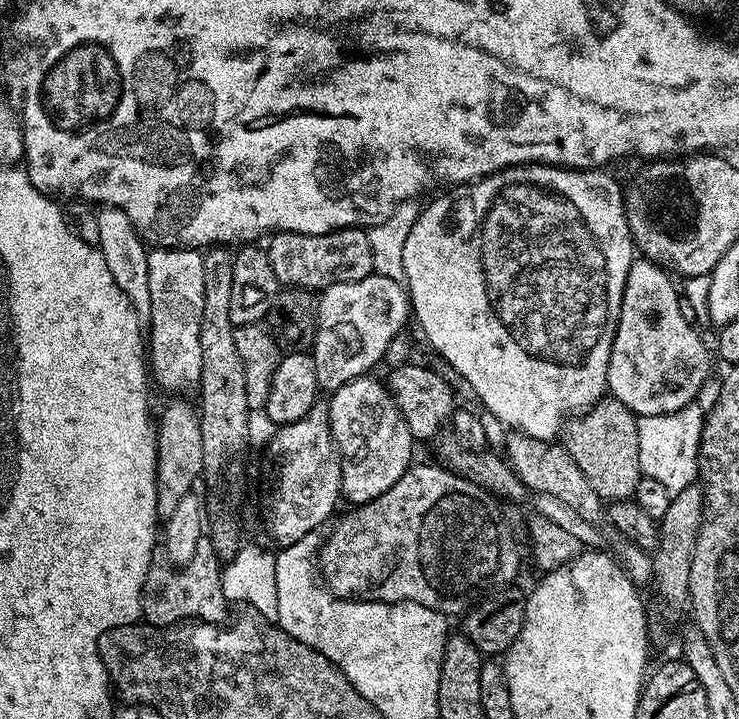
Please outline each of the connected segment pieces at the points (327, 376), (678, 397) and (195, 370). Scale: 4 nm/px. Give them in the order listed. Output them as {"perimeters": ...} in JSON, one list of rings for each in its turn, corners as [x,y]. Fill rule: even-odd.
{"perimeters":[[[[373,274],[323,289],[316,302],[316,337],[310,349],[320,389],[331,394],[346,382],[369,375],[372,367],[383,361],[390,340],[405,331],[407,320],[410,320],[408,289],[391,278]]],[[[643,258],[633,259],[630,270],[626,274],[620,317],[608,363],[608,392],[622,402],[622,406],[636,413],[637,417],[660,416],[664,412],[685,408],[695,401],[700,387],[713,375],[713,353],[709,345],[707,348],[700,341],[694,325],[682,318],[679,310],[682,296],[678,288],[672,285],[671,279],[673,280],[673,277],[659,264]]],[[[152,248],[148,254],[150,270],[150,314],[146,317],[152,326],[147,331],[147,349],[150,355],[151,377],[161,384],[168,394],[192,394],[197,391],[202,378],[202,351],[199,326],[203,310],[204,257],[194,248]]]]}

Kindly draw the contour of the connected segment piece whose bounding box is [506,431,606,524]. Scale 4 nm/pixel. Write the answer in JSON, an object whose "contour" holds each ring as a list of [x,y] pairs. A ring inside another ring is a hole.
{"contour":[[[513,431],[507,437],[506,459],[527,491],[529,488],[536,496],[550,494],[550,498],[558,498],[558,502],[571,506],[581,518],[586,518],[586,522],[591,524],[600,524],[605,519],[605,501],[598,494],[594,494],[594,486],[586,482],[586,474],[578,470],[578,462],[570,458],[563,443],[530,438],[524,432]]]}

